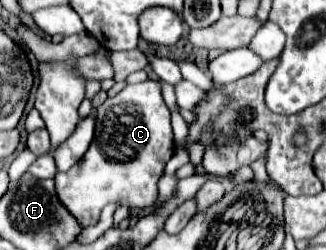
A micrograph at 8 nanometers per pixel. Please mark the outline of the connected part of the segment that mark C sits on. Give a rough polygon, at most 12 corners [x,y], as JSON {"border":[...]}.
{"border":[[160,82],[96,108],[86,156],[56,174],[82,228],[152,206],[172,154]]}

